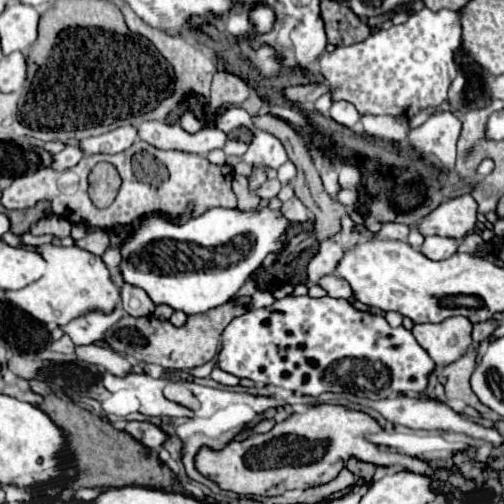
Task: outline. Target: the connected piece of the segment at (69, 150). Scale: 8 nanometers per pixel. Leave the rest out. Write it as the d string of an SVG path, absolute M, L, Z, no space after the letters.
M67 146L61 152L53 154L53 162L51 162L49 168L53 168L53 170L67 170L67 168L75 166L81 158L83 158L83 152L77 146Z

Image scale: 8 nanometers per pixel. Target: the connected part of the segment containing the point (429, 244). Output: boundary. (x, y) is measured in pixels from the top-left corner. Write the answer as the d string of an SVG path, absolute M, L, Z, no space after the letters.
M425 236L421 252L431 260L445 260L457 252L457 240L443 236Z

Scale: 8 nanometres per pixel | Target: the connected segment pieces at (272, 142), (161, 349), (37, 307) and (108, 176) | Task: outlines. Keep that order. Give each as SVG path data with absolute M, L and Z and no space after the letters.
M251 128L253 132L253 140L249 144L249 150L241 156L243 162L251 164L251 166L261 166L261 168L279 168L283 162L287 162L287 154L285 148L281 146L281 142L263 130Z
M227 302L223 306L217 306L205 314L195 314L189 316L187 324L181 328L175 328L171 322L153 318L153 316L143 316L143 318L133 318L129 314L123 314L123 318L105 332L103 344L111 346L119 354L131 356L135 360L147 362L147 364L157 364L163 368L175 368L175 370L189 370L195 366L201 366L209 360L215 358L217 354L217 340L221 338L223 328L239 314L245 312L245 306L237 306L235 302Z
M53 244L39 246L39 254L49 264L45 276L17 292L9 292L9 298L19 308L45 324L57 326L63 326L91 310L101 310L105 314L115 310L119 302L119 286L111 280L111 272L101 256L95 256L79 246L63 248Z
M99 162L89 174L89 196L97 208L107 208L121 186L117 168L109 162Z

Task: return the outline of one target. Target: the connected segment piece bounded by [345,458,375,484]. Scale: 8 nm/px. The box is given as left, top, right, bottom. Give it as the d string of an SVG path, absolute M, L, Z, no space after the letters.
M349 458L349 460L345 462L345 466L347 466L353 474L359 476L359 484L371 482L373 472L375 472L375 466L373 466L373 464L369 464L369 462L361 462L361 460L357 460L357 458Z

